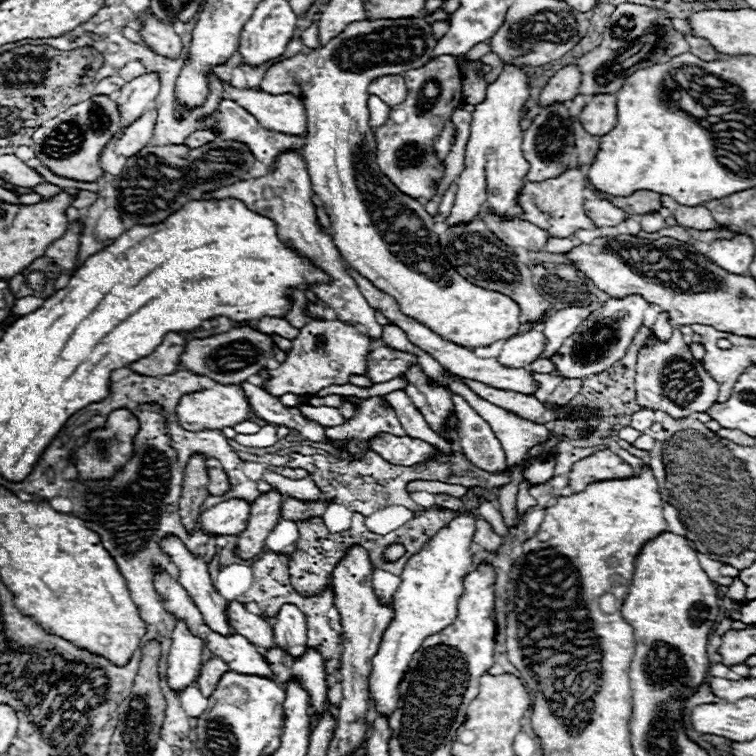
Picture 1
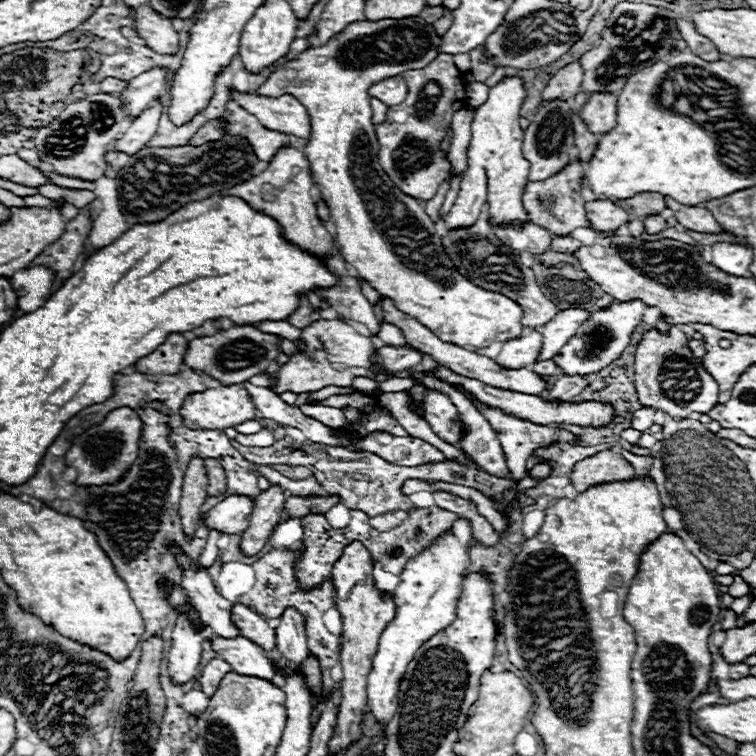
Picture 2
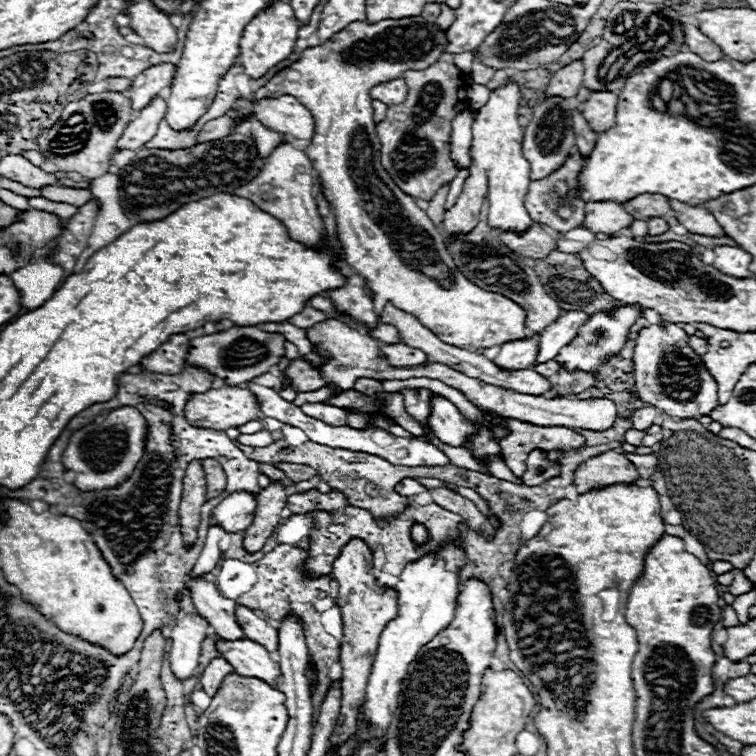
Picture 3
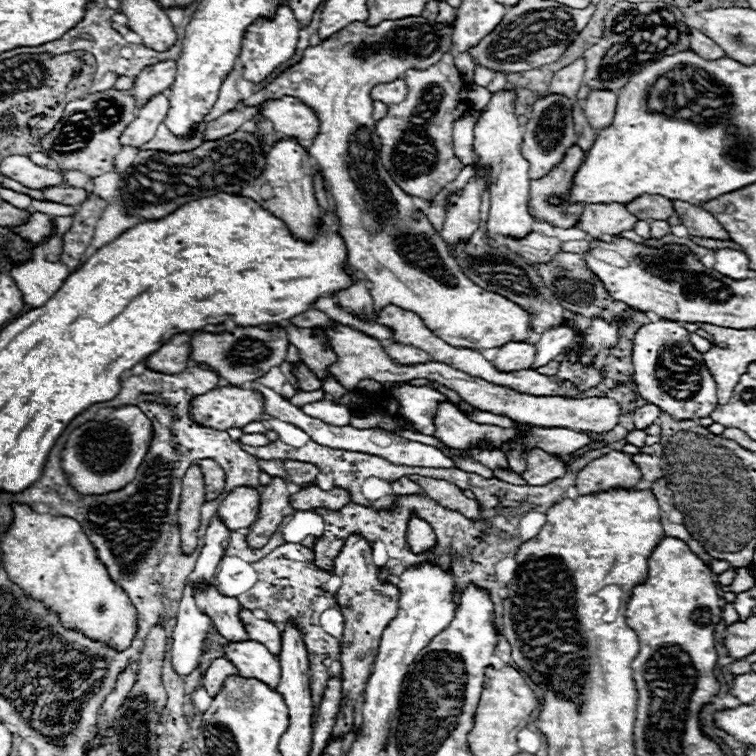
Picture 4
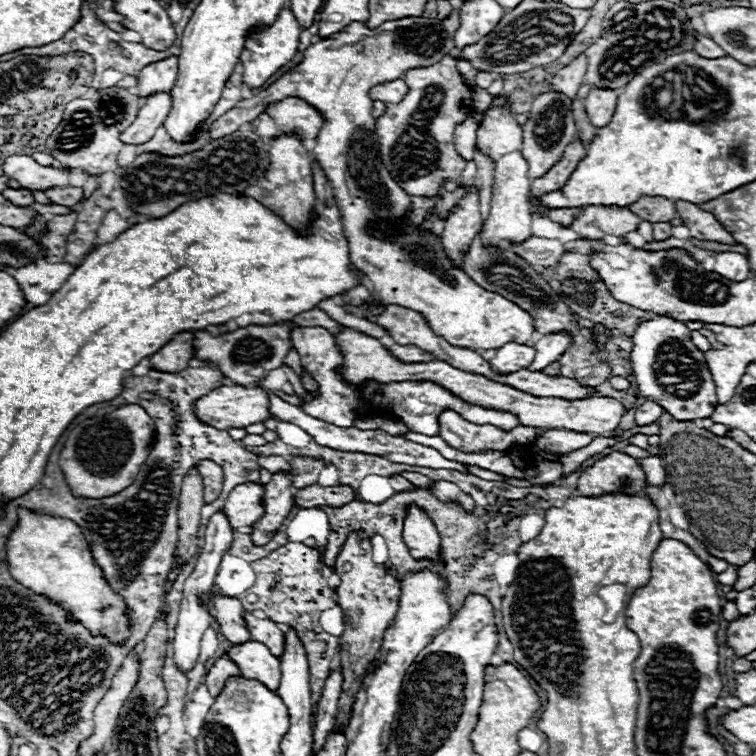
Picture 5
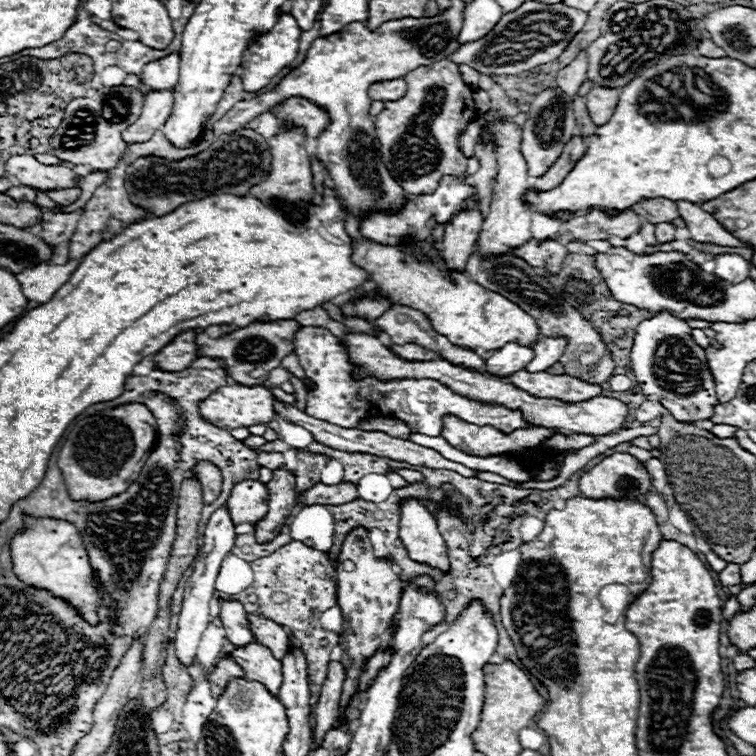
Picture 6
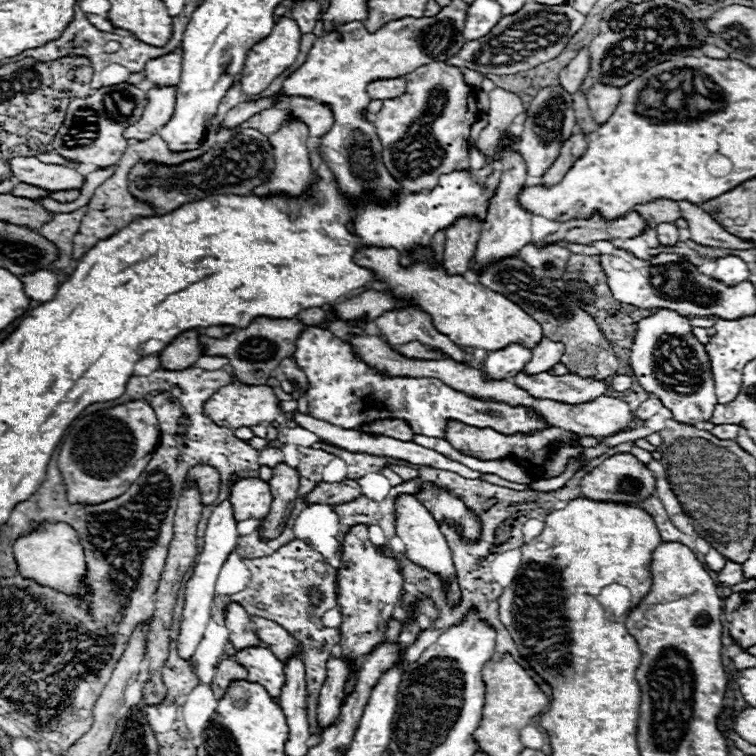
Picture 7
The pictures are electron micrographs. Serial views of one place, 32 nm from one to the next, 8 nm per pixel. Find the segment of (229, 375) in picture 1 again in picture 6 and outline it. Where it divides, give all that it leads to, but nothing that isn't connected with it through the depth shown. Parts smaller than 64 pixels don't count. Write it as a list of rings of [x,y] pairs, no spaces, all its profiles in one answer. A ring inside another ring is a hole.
[[[276,320],[276,322],[252,322],[246,328],[234,330],[222,338],[208,338],[204,332],[198,334],[196,344],[206,356],[222,358],[230,368],[228,374],[234,382],[244,386],[260,386],[266,382],[268,374],[280,366],[282,358],[294,352],[294,334],[302,326],[296,320]]]

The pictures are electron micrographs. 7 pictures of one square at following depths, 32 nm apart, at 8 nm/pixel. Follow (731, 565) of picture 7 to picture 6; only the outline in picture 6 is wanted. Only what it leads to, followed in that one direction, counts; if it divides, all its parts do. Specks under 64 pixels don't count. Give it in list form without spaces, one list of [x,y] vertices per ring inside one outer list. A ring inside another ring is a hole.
[[[728,562],[726,568],[718,574],[718,580],[720,580],[720,584],[724,584],[724,586],[734,586],[734,584],[738,584],[738,582],[740,582],[740,564]]]

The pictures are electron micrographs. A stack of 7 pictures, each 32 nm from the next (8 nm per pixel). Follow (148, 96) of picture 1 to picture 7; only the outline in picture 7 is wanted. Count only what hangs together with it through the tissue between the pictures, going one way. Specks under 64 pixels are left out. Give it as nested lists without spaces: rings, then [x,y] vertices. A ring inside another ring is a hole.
[[[178,46],[174,52],[164,54],[162,58],[154,58],[144,66],[146,78],[156,86],[168,86],[176,84],[180,80],[182,72],[182,46]]]

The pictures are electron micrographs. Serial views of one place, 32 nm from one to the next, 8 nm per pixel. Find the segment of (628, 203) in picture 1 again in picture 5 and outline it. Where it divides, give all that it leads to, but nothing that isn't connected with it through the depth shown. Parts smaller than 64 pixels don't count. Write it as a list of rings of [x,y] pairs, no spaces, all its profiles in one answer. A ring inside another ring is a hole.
[[[640,198],[638,202],[634,202],[634,206],[628,208],[648,222],[670,222],[678,216],[674,202],[666,198]]]

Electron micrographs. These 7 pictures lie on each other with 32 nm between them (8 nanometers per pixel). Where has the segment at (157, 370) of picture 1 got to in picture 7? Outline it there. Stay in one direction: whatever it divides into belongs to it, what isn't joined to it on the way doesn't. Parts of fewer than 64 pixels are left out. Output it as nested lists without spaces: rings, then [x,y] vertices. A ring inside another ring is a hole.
[[[190,330],[186,334],[180,334],[174,342],[170,342],[170,346],[162,350],[160,360],[162,360],[162,368],[182,370],[192,366],[202,354],[204,348],[198,342],[198,330]]]

